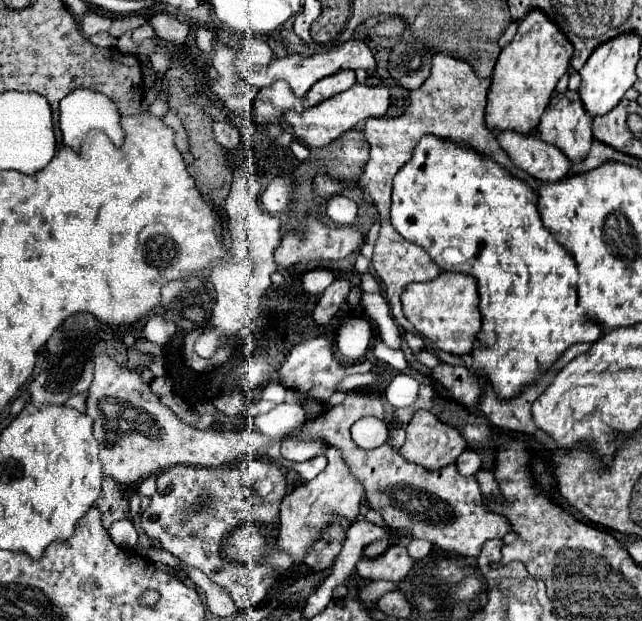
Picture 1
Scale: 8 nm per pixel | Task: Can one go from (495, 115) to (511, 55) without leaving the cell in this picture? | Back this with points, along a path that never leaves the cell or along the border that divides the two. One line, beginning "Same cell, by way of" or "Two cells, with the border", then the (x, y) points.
Same cell, by way of (505, 85)

